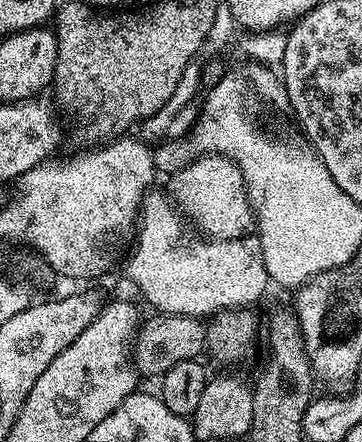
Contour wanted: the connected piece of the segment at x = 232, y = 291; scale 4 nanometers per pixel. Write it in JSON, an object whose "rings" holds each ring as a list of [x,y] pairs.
{"rings":[[[152,189],[144,196],[143,206],[141,207],[138,216],[138,226],[134,231],[134,234],[136,233],[136,244],[133,245],[132,256],[128,259],[128,275],[132,278],[133,285],[144,294],[145,301],[148,302],[150,306],[156,307],[152,309],[155,309],[162,315],[194,315],[197,317],[210,317],[217,311],[235,311],[237,309],[251,308],[253,306],[251,303],[258,302],[259,299],[263,297],[264,290],[266,290],[267,287],[270,287],[270,280],[266,273],[266,265],[262,261],[262,245],[260,244],[259,238],[243,237],[241,239],[218,240],[207,237],[197,237],[198,239],[195,239],[190,232],[184,229],[186,223],[182,218],[176,203],[174,203],[164,191],[163,193],[156,191],[156,189]]]}

